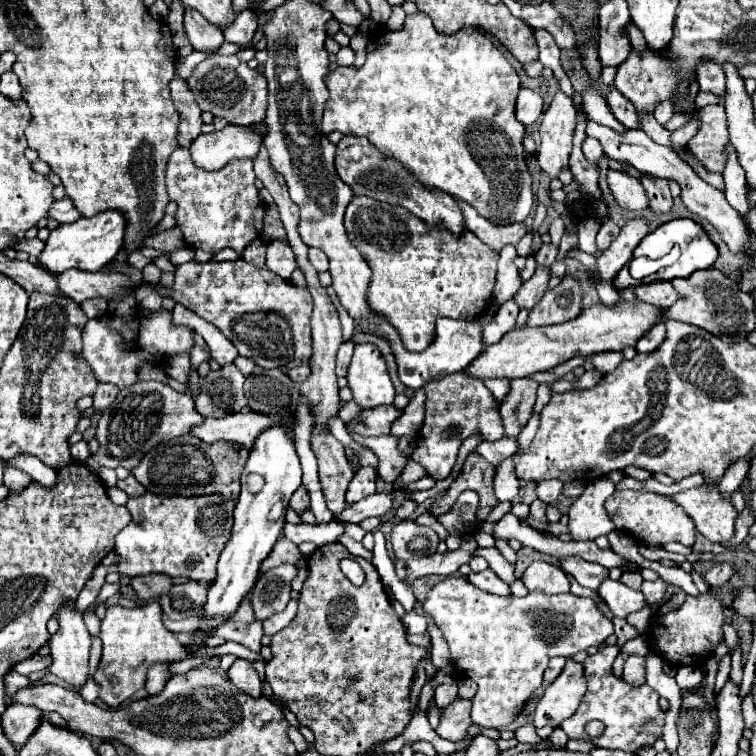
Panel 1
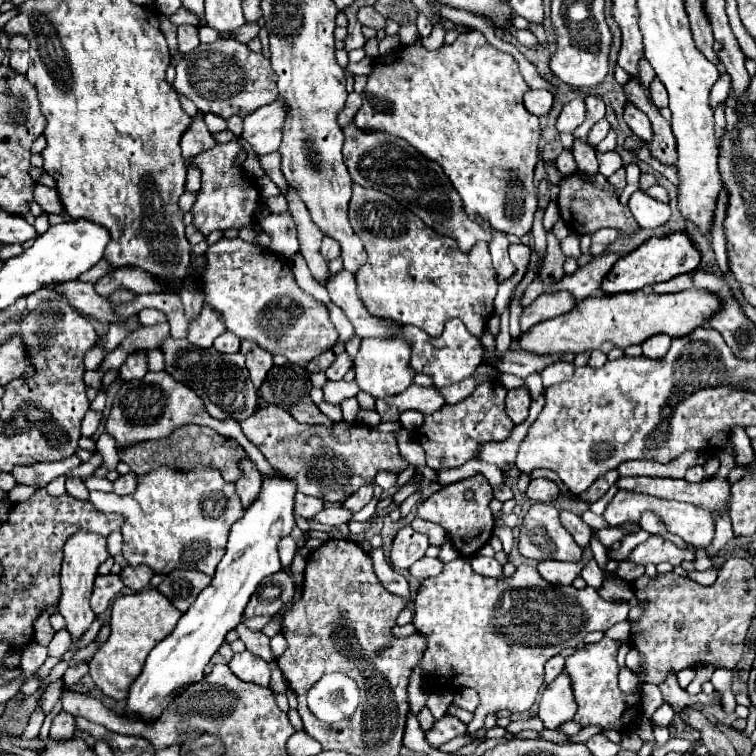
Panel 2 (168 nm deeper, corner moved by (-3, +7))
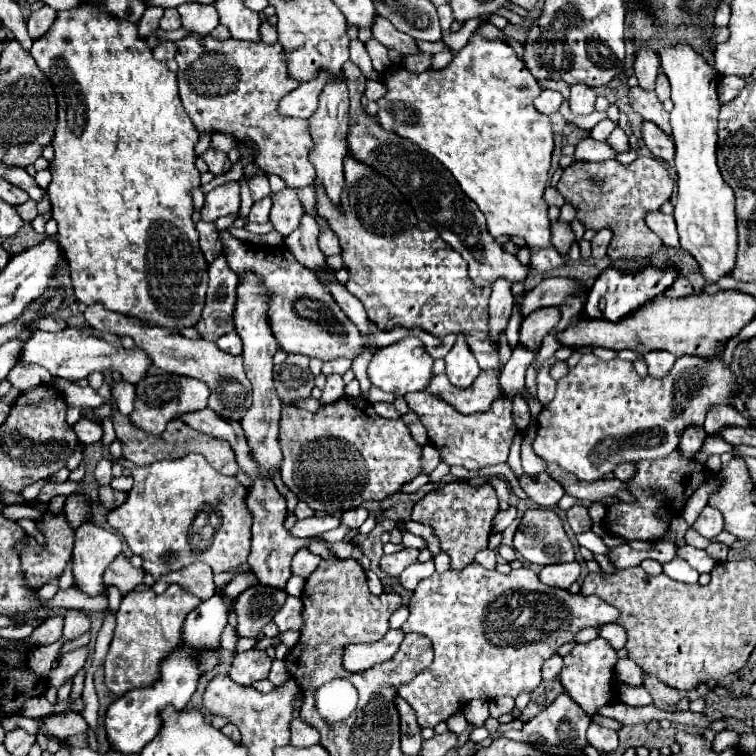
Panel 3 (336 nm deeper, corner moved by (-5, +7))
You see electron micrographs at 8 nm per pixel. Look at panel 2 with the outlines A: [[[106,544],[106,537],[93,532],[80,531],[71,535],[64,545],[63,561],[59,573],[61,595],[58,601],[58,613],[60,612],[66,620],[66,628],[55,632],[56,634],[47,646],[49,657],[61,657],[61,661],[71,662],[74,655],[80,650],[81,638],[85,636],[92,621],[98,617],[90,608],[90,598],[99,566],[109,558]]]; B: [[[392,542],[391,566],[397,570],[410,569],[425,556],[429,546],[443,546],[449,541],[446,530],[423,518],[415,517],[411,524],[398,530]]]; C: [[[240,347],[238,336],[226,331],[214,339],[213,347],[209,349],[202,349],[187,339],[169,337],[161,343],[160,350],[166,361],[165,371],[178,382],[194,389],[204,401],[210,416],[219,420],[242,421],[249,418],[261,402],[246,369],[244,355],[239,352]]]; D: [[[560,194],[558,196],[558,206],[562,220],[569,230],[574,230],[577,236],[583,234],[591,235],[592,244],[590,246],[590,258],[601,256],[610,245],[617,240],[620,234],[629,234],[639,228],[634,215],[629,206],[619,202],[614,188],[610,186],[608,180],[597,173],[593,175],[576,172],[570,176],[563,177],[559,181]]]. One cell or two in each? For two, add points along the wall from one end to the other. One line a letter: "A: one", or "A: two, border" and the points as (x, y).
A: two, border (64, 629), (71, 637), (71, 643), (61, 657)
B: two, border (410, 524), (422, 532), (431, 543)
C: two, border (213, 348), (221, 352), (238, 352)
D: two, border (620, 233), (614, 227), (606, 226), (590, 234)

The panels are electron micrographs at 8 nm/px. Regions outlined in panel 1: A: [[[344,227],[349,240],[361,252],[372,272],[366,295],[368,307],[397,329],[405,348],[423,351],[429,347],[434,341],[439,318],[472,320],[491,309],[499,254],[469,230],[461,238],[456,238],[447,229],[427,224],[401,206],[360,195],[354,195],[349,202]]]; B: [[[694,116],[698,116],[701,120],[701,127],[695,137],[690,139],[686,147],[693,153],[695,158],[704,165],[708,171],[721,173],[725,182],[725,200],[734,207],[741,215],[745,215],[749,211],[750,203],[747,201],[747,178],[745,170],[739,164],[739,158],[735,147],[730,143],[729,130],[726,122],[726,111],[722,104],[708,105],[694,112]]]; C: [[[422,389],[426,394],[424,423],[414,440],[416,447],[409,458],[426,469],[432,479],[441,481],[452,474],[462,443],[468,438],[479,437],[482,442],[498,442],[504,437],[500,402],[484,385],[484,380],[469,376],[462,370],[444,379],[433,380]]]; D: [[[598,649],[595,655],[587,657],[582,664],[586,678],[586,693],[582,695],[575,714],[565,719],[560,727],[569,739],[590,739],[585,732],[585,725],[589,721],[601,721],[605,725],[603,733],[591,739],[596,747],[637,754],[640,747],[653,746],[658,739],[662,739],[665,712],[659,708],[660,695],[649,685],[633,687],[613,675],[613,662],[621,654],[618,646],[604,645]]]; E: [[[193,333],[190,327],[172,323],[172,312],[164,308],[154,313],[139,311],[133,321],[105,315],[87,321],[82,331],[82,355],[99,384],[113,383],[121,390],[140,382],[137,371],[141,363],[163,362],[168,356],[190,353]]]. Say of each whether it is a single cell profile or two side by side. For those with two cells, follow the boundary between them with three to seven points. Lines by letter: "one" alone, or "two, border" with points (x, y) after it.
A: one
B: two, border (729, 142), (724, 147), (725, 160), (721, 173)
C: one
D: one
E: one

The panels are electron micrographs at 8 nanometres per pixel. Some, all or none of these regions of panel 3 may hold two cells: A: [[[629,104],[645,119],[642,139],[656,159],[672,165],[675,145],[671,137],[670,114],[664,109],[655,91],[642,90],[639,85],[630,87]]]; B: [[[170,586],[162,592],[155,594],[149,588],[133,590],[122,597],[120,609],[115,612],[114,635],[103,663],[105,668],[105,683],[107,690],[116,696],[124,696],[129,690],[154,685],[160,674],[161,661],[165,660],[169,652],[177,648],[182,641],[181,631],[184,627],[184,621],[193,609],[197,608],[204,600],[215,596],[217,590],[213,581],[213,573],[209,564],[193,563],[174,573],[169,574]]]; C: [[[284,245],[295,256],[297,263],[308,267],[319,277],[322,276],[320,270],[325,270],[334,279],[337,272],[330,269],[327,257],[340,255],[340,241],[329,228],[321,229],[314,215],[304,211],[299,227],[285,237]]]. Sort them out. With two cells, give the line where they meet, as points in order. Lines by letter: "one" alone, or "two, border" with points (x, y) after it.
A: two, border (645, 121), (653, 121), (670, 135)
B: two, border (170, 583), (176, 582), (180, 584), (190, 594), (202, 600)
C: two, border (321, 229), (317, 236), (317, 244), (326, 257)

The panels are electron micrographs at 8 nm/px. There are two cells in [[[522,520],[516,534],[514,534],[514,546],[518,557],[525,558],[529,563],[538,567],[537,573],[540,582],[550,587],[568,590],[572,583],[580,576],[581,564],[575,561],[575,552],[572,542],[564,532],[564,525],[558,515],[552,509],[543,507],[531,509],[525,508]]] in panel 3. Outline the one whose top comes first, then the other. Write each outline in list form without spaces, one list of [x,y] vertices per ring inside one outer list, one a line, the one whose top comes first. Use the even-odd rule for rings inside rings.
[[[543,507],[531,509],[525,508],[522,520],[516,534],[514,534],[514,546],[518,557],[525,558],[535,567],[541,568],[551,564],[570,563],[575,561],[575,552],[572,542],[564,532],[564,525],[558,515],[552,509]]]
[[[578,561],[570,563],[551,564],[538,568],[540,582],[550,587],[568,590],[580,576],[581,564]]]

